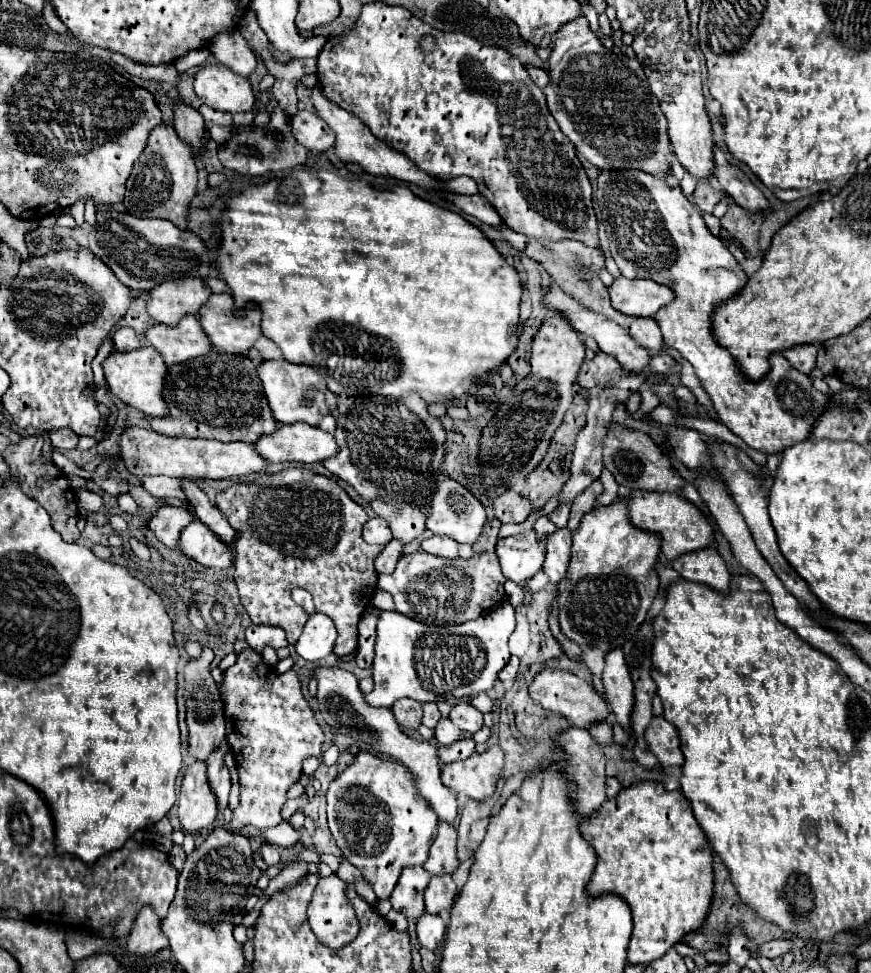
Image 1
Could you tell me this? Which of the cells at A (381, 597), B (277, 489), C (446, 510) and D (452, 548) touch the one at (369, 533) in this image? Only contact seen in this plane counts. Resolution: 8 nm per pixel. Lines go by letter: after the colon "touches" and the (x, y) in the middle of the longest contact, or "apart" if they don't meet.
A: apart
B: touches (364, 539)
C: apart
D: apart

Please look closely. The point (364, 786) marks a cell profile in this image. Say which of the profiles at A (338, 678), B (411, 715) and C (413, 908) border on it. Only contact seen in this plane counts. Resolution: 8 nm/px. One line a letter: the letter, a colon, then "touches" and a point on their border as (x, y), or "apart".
A: touches (414, 785)
B: apart
C: touches (400, 875)

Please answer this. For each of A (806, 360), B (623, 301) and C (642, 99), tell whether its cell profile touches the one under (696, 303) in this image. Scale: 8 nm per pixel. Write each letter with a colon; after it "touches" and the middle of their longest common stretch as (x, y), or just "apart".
A: touches (791, 364)
B: touches (660, 284)
C: touches (637, 169)

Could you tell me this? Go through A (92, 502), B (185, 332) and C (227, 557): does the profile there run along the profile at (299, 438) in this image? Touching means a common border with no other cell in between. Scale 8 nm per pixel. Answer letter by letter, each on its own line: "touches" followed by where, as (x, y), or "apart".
A: apart
B: apart
C: apart

